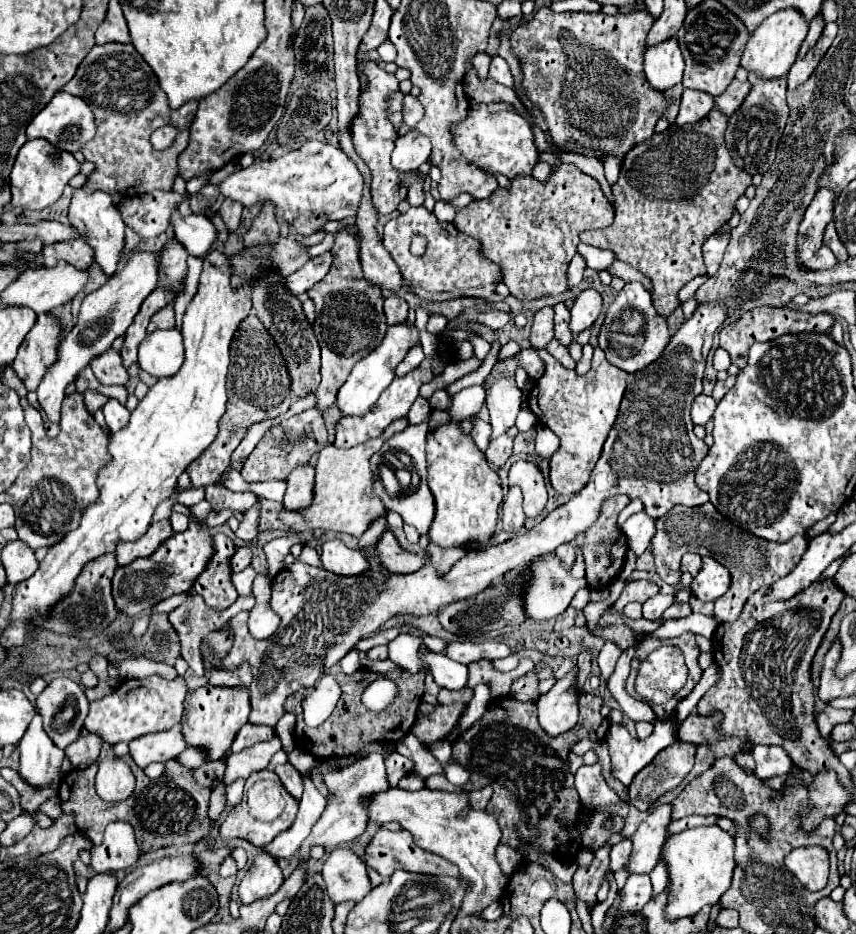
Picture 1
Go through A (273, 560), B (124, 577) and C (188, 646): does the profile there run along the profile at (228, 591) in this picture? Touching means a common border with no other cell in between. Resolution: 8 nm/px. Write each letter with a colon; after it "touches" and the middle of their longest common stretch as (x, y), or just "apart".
A: apart
B: touches (207, 566)
C: touches (211, 606)

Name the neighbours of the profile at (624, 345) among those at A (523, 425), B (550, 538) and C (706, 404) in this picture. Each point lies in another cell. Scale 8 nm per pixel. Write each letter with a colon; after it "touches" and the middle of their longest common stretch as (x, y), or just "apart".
A: apart
B: touches (653, 360)
C: apart

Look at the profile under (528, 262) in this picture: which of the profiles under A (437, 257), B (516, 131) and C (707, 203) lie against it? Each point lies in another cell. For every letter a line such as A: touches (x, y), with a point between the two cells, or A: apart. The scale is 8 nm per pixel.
A: touches (481, 249)
B: touches (520, 176)
C: touches (601, 228)

